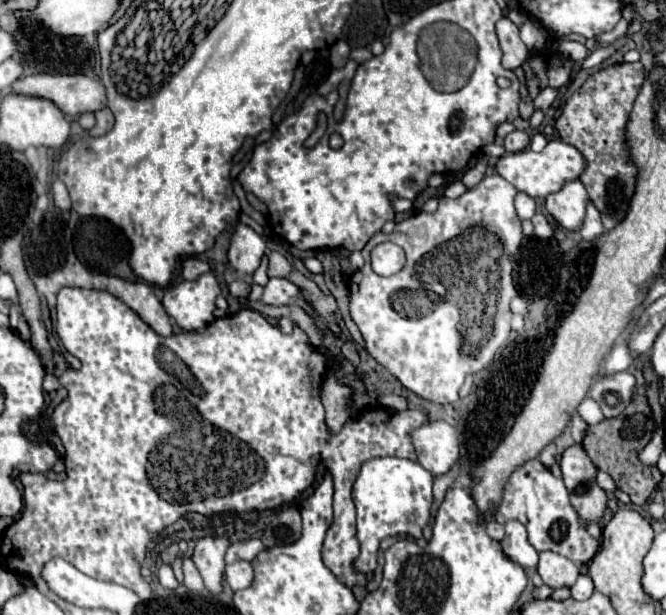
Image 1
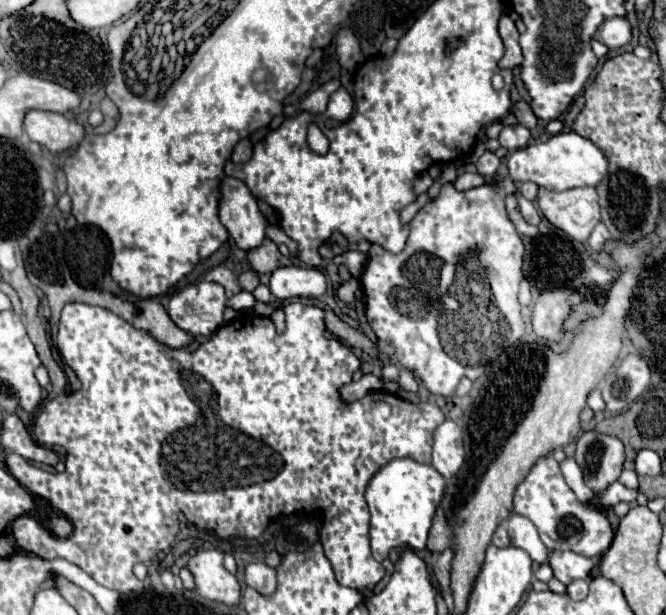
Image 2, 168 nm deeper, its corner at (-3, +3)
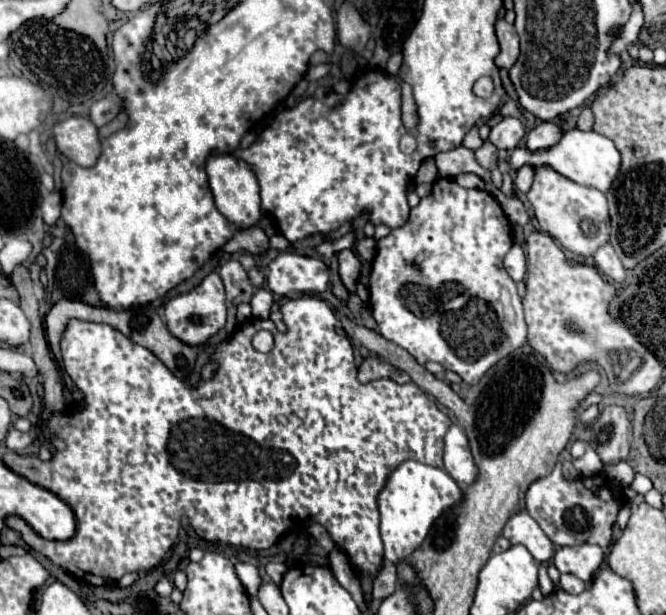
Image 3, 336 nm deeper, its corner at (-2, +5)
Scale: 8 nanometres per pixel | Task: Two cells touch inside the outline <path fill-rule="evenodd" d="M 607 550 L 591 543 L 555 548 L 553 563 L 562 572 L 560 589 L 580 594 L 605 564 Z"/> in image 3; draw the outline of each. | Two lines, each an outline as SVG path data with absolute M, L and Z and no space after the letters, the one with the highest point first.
M591 543L555 548L553 563L562 573L574 574L586 584L590 583L605 564L607 550Z
M562 573L560 576L560 589L569 592L569 594L580 594L586 588L586 583L581 581L574 574Z

